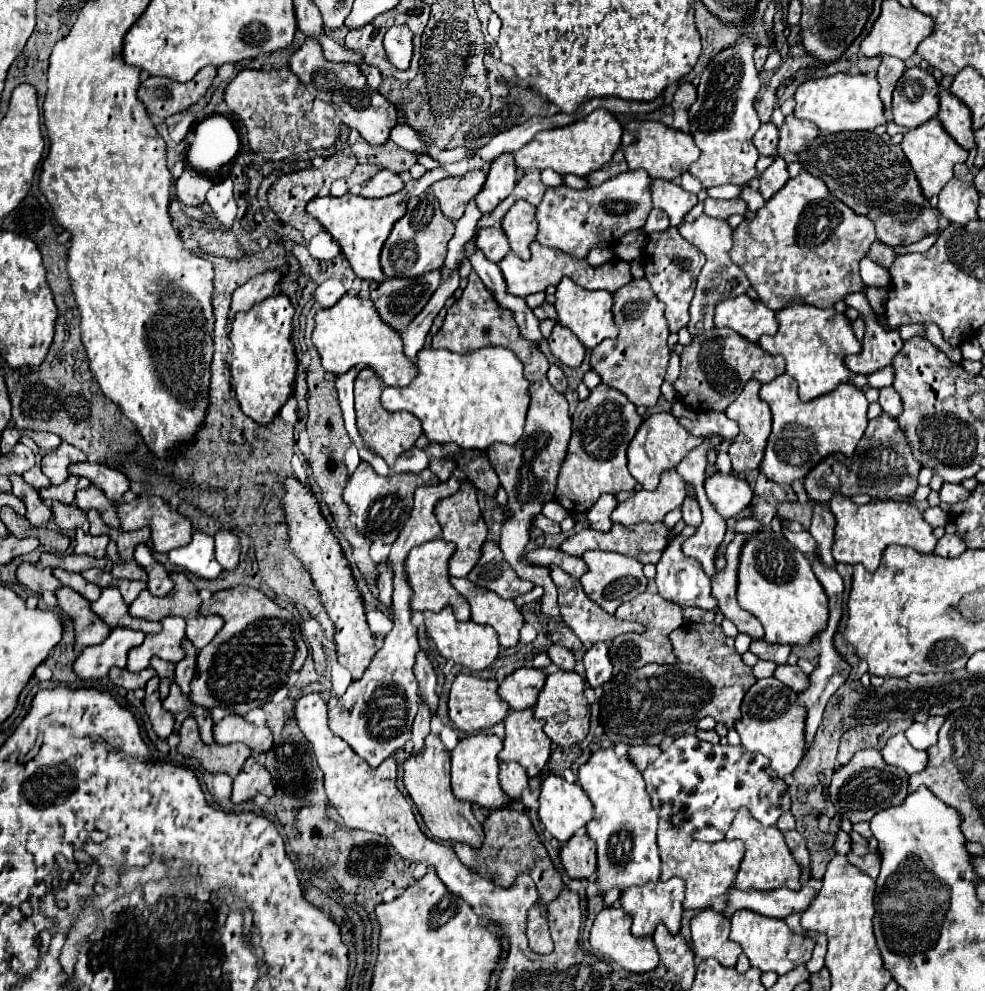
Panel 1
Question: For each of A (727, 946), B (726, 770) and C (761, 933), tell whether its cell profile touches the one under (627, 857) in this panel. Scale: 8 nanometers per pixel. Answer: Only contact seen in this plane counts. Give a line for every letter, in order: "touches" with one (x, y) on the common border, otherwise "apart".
A: apart
B: touches (650, 800)
C: apart

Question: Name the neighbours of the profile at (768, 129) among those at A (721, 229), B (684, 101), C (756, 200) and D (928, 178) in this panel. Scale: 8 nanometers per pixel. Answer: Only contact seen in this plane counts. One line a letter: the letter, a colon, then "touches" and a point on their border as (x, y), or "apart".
A: apart
B: apart
C: apart
D: apart

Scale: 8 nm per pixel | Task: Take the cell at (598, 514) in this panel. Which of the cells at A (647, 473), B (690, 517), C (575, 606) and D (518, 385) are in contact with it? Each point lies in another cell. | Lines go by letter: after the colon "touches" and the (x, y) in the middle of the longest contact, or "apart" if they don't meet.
A: apart
B: apart
C: apart
D: apart

